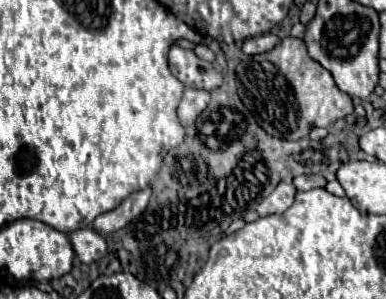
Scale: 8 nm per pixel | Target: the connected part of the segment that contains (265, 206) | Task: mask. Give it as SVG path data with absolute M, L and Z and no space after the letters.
M279 183L275 187L275 191L257 205L257 213L261 217L271 215L271 213L285 213L293 205L295 193L297 193L297 189L293 183Z

